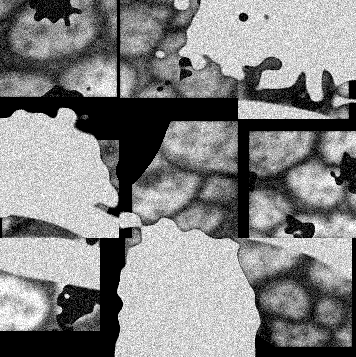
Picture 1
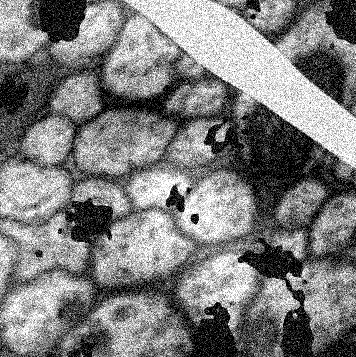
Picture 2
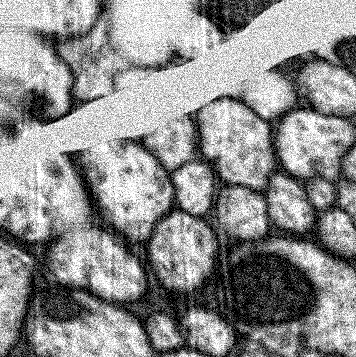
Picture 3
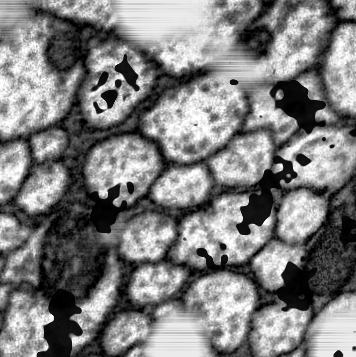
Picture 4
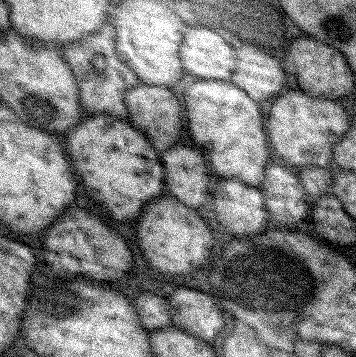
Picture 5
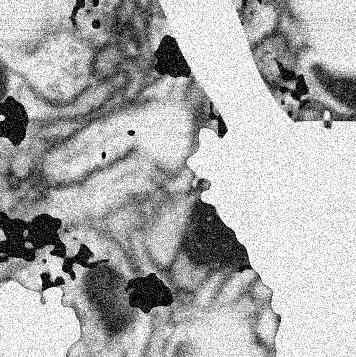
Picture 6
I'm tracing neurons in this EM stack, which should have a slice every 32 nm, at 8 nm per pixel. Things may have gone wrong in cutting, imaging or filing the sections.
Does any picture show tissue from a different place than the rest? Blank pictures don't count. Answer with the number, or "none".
6

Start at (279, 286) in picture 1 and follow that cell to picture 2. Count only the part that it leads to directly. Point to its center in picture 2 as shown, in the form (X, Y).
(267, 14)

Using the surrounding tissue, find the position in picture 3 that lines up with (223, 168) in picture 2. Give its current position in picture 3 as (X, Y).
(216, 236)

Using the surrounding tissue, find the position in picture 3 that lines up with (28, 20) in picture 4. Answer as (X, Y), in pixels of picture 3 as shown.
(31, 342)

